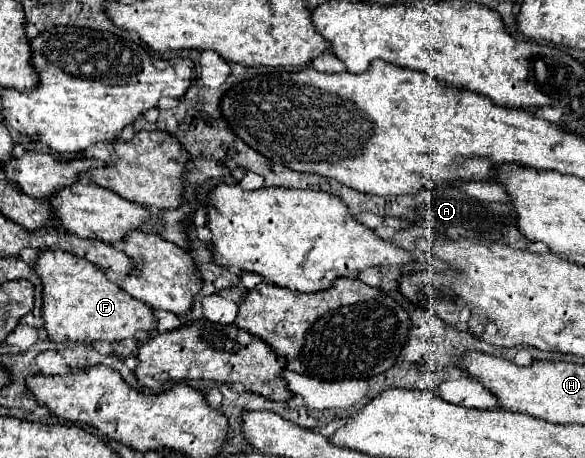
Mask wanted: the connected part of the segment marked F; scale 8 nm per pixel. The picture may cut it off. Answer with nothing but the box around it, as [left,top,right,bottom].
[33,250,157,342]

